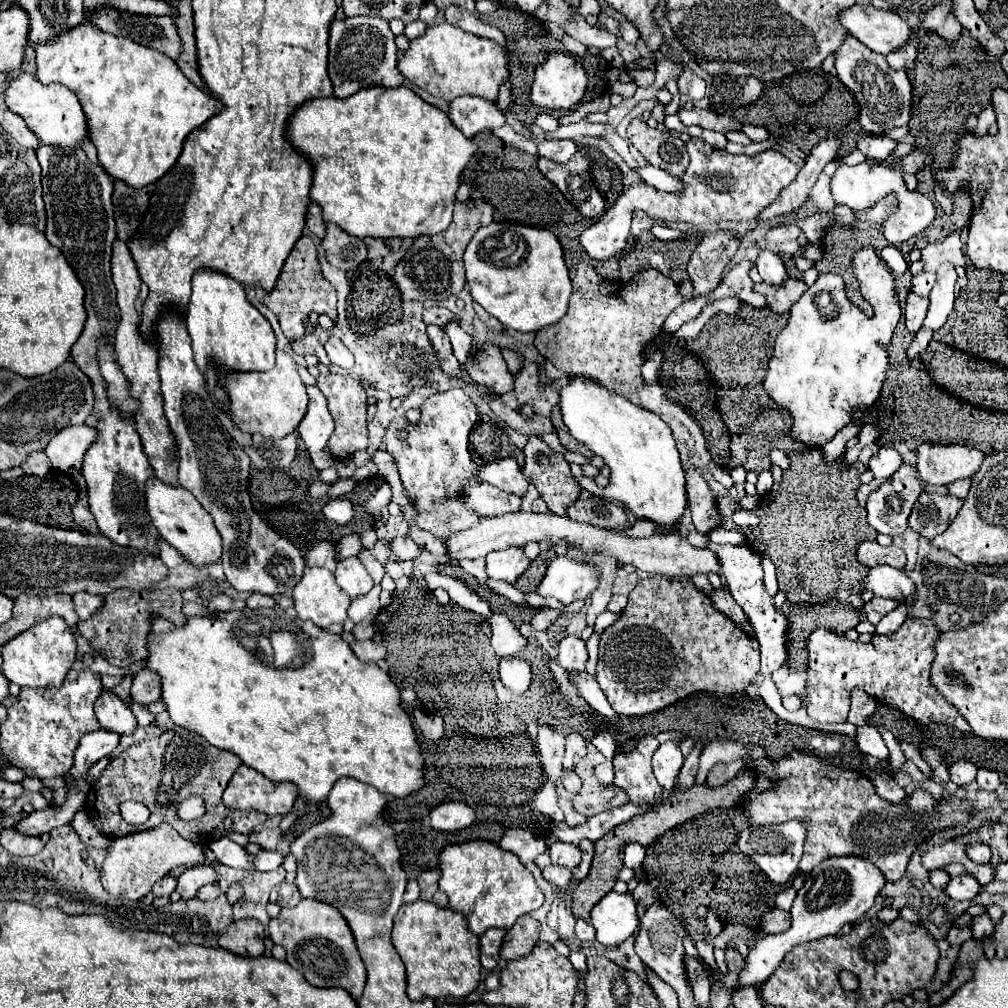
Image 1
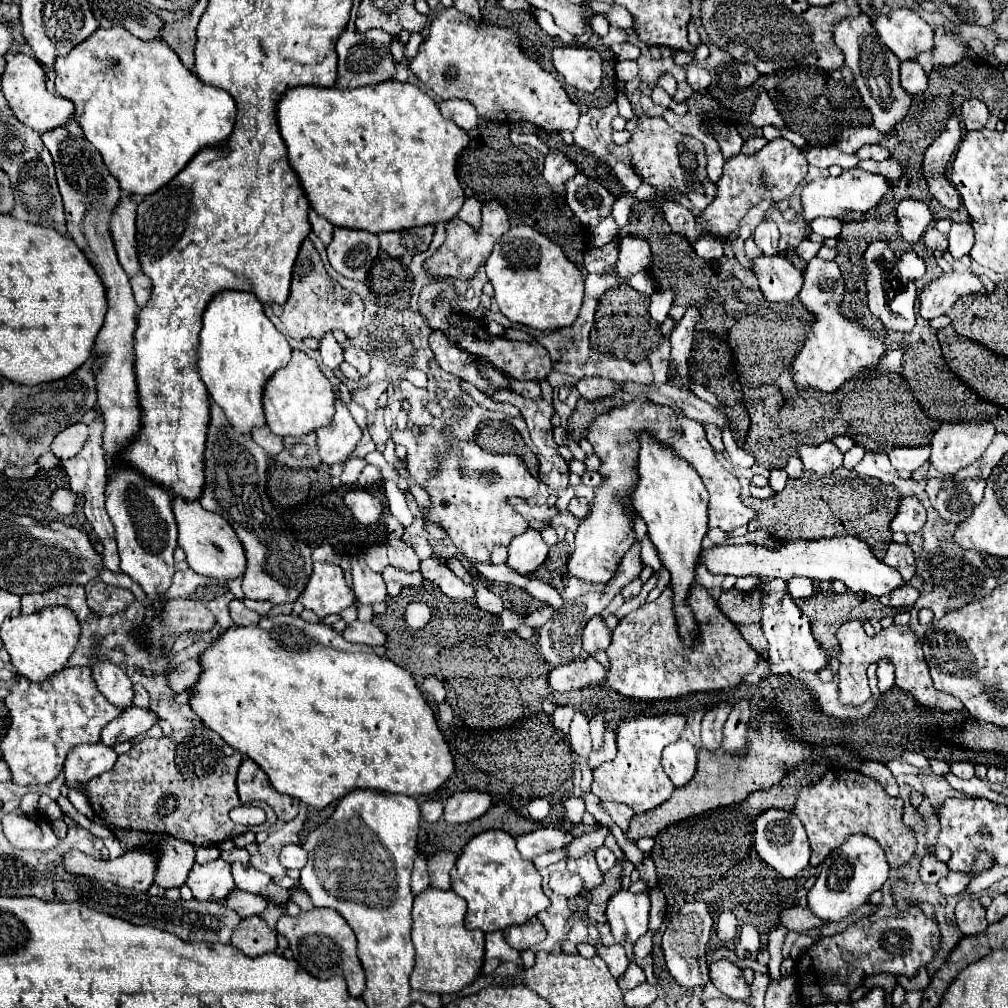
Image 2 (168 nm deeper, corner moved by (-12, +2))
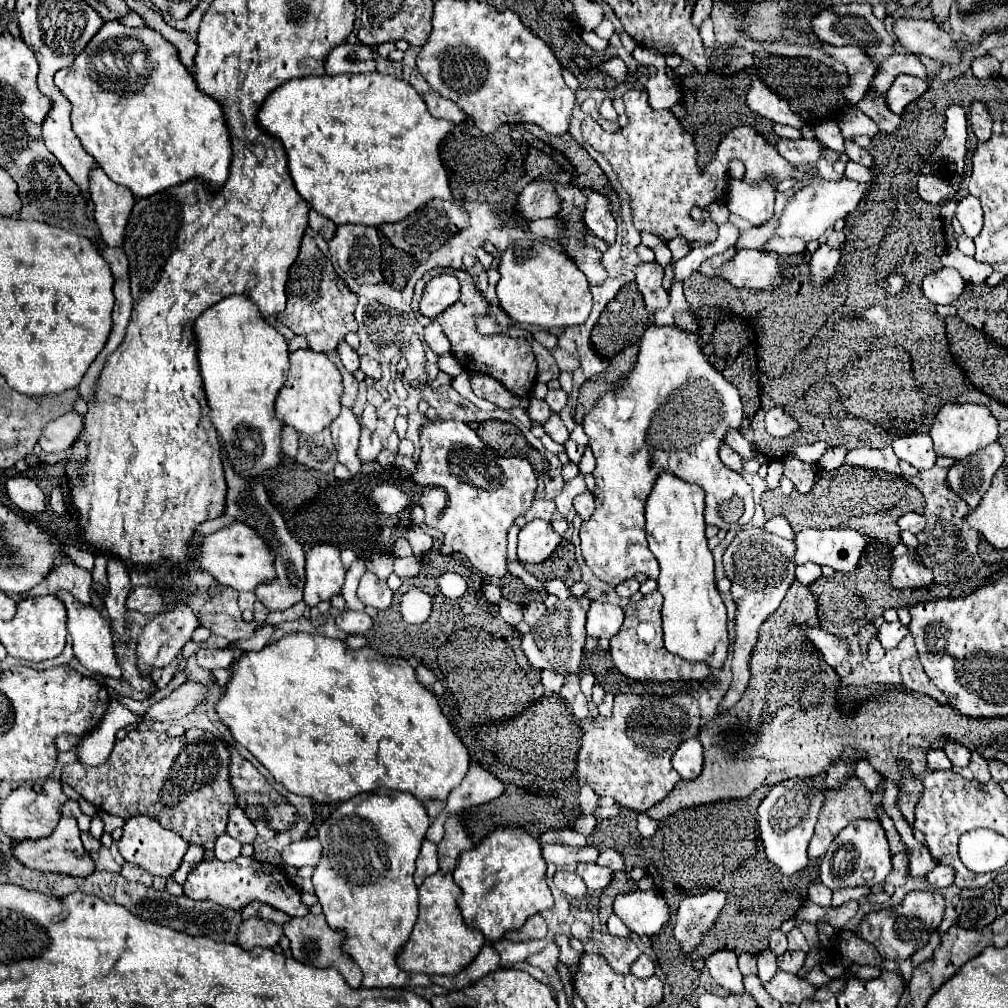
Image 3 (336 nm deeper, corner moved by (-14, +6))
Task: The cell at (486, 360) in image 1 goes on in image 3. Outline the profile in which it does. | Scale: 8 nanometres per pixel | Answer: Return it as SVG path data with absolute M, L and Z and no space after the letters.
M549 390L547 396L545 396L545 402L549 404L549 408L553 412L559 412L565 406L565 402L567 402L567 394L563 390Z

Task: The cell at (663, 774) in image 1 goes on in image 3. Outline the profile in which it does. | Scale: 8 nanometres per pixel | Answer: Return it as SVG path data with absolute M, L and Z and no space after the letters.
M695 738L683 742L677 748L677 752L673 754L671 764L683 780L697 778L701 774L701 768L703 768L703 746L701 746L701 742Z

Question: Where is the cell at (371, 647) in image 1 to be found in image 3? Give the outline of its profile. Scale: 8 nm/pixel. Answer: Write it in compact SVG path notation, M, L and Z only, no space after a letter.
M347 610L341 616L337 616L335 622L337 622L337 628L345 634L365 634L373 628L373 618L369 614L353 612L353 610Z

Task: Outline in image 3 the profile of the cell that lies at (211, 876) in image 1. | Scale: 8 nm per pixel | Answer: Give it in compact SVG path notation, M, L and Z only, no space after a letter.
M239 856L233 862L221 862L217 858L213 860L201 860L197 866L191 868L185 884L183 884L183 894L193 900L211 900L215 904L221 904L231 910L241 910L247 906L247 902L259 900L275 910L281 910L289 916L305 916L309 912L307 906L301 904L301 894L293 888L291 880L283 872L283 868L273 866L273 864L263 864L259 860Z

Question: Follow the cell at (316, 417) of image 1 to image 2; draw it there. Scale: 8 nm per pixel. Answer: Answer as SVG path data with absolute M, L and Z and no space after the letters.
M337 400L335 408L337 414L331 420L331 424L315 432L319 444L319 456L329 466L337 462L345 462L355 450L357 442L361 440L361 428L355 424L347 406L343 406Z

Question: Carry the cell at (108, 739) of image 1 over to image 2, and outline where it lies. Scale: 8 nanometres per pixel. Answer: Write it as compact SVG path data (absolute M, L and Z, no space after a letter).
M129 708L123 710L113 722L103 728L101 742L105 746L115 746L117 742L135 740L139 734L145 734L153 724L157 724L159 716L149 708Z

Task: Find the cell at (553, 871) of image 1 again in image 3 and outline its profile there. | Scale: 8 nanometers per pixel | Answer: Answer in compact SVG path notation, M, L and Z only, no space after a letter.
M555 872L553 882L569 898L579 898L587 892L587 886L583 886L583 880L575 872Z

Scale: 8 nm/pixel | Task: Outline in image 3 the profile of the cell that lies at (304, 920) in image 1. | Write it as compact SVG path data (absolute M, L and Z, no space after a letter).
M307 914L303 918L291 918L287 924L283 924L283 930L285 930L285 936L291 940L291 952L293 952L295 960L299 960L299 962L303 962L307 966L315 966L315 968L337 968L351 988L361 986L361 978L363 978L361 968L343 950L343 942L345 942L343 934L345 932L329 928L323 914L319 914L319 916Z

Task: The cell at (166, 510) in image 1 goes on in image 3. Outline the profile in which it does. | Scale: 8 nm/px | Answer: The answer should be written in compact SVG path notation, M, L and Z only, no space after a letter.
M233 522L229 526L223 526L215 534L209 534L203 538L201 544L193 548L195 564L203 570L207 570L219 584L235 588L235 590L255 590L257 584L271 580L275 576L271 568L271 550L267 550L267 544L243 522Z

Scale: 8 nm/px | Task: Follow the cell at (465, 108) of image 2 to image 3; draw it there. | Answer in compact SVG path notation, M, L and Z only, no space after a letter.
M437 92L425 94L423 100L427 102L427 108L435 118L445 118L445 120L451 120L455 124L463 124L467 118L467 114L463 110L459 110L459 106L453 100L447 100Z

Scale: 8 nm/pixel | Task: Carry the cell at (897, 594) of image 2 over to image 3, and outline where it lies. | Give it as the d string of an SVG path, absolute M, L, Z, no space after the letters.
M900 541L892 550L893 570L891 570L891 586L897 590L905 588L927 588L933 584L933 574L925 568L919 558L914 556L916 551Z

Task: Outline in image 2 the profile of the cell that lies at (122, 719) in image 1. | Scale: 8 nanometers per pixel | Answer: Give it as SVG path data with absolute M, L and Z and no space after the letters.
M93 656L91 658L91 672L93 678L97 682L99 692L115 706L127 710L131 708L131 700L133 700L133 690L131 690L131 680L125 674L123 668L119 668L117 664L113 664L111 660L103 658L103 656Z

